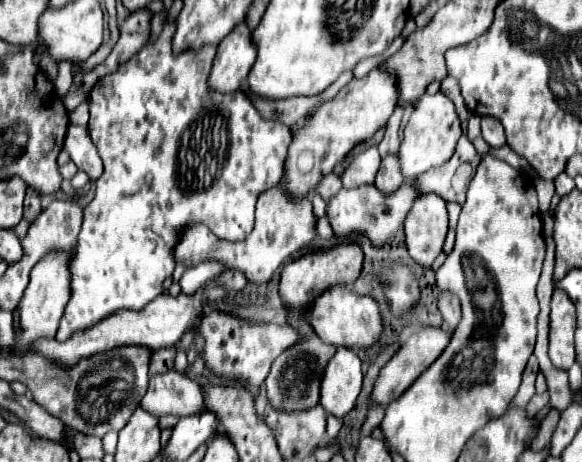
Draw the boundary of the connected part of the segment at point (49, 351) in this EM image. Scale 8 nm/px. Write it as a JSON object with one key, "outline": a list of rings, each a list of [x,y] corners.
{"outline":[[[200,288],[196,294],[188,296],[188,294],[178,294],[178,296],[170,296],[170,294],[160,294],[158,298],[154,298],[152,302],[148,302],[142,310],[118,310],[112,316],[104,318],[102,322],[98,322],[98,326],[92,326],[90,330],[84,330],[82,334],[74,334],[74,338],[68,338],[66,342],[56,342],[56,340],[42,340],[34,346],[34,352],[42,352],[42,356],[64,364],[64,366],[72,366],[74,360],[78,362],[78,358],[102,352],[102,350],[110,350],[114,346],[122,346],[122,344],[140,344],[140,346],[150,346],[154,350],[160,348],[170,348],[174,346],[174,342],[178,342],[178,338],[194,328],[198,324],[198,320],[204,316],[206,308],[210,308],[210,300],[204,302],[204,288]]]}

